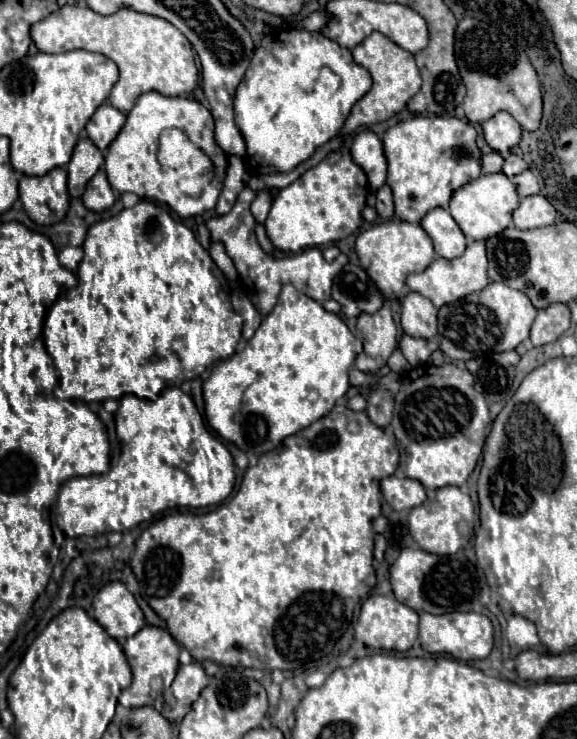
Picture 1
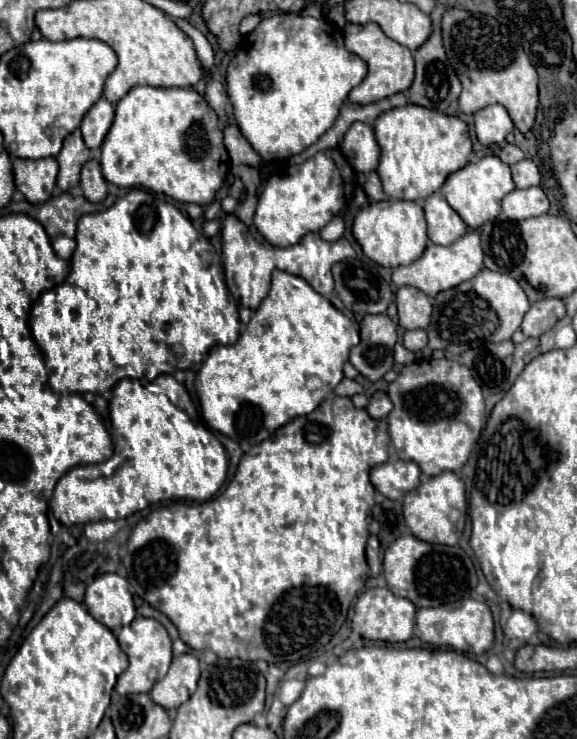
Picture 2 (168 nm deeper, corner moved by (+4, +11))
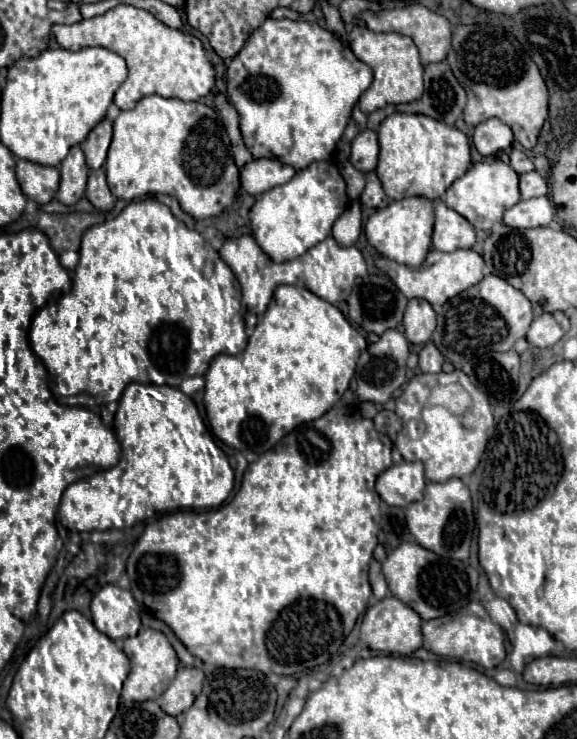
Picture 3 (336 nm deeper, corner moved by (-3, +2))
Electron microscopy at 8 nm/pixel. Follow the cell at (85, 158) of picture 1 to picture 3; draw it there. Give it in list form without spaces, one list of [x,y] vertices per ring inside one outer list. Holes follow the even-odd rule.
[[[72,146],[68,156],[60,164],[60,188],[56,198],[66,206],[76,204],[84,196],[86,178],[88,178],[88,166],[84,154],[80,146]]]

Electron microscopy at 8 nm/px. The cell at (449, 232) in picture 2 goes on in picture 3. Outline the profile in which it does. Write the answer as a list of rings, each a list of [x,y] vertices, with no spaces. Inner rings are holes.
[[[436,202],[436,224],[432,234],[432,244],[440,252],[452,252],[458,248],[472,248],[476,242],[476,234],[472,224],[448,208],[444,202]]]

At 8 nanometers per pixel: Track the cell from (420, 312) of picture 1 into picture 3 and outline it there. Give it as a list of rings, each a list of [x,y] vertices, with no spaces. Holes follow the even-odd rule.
[[[410,300],[408,308],[404,312],[404,328],[406,338],[412,344],[426,344],[432,338],[432,332],[436,328],[436,312],[426,300]]]

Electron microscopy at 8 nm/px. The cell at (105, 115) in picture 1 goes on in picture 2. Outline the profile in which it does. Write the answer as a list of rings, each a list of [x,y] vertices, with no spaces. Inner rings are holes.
[[[101,97],[83,117],[81,133],[83,133],[85,145],[89,145],[91,151],[103,143],[111,123],[113,123],[113,117],[115,117],[115,105],[111,105],[105,97]]]

